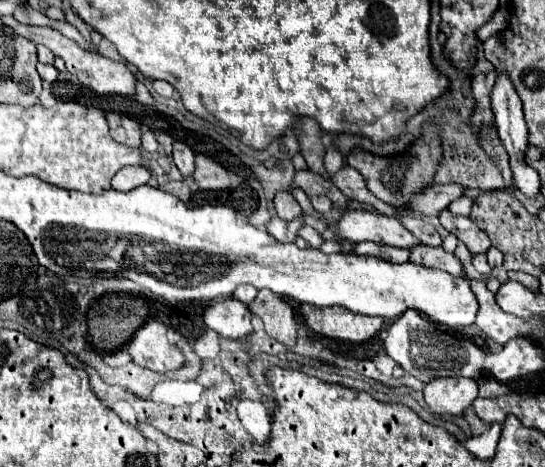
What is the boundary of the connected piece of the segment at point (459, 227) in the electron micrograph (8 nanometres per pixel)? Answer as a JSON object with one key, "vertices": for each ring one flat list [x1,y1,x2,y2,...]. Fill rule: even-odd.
{"vertices":[[443,210,439,214,439,220,447,232,455,234,461,242,467,244,471,254,479,254,479,252,489,250,491,242,487,238,487,234,469,216,459,216,459,214,453,214,451,210]]}

